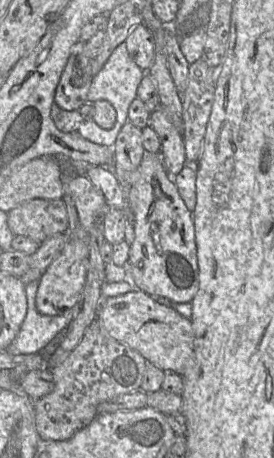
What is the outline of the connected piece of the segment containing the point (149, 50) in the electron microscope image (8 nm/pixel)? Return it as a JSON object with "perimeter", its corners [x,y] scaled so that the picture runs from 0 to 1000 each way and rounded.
{"perimeter":[[[511,50],[456,87],[467,116],[485,133],[529,157],[555,144],[566,120],[562,79],[540,59]]]}

